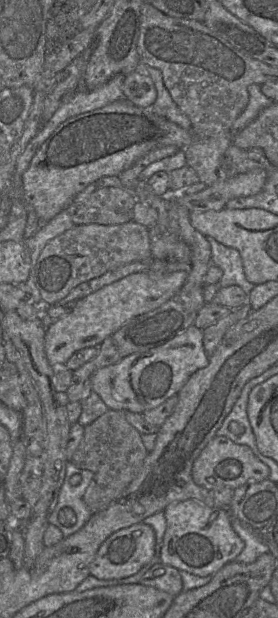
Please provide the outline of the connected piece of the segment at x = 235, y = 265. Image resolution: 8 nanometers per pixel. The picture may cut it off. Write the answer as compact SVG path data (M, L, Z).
M206 237L211 247L211 263L223 272L219 281L220 288L239 286L247 295L251 293L254 285L245 276L243 262L239 252L227 247L214 238Z

